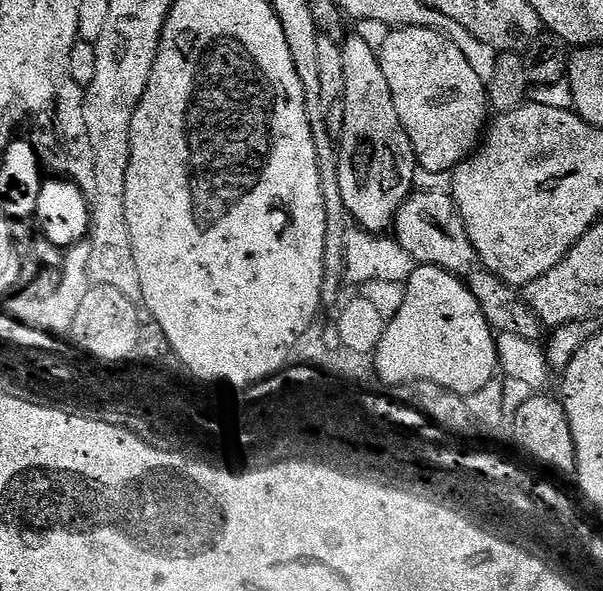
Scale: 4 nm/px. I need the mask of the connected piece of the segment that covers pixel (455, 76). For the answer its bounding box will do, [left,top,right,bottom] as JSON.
[378,27,490,173]

